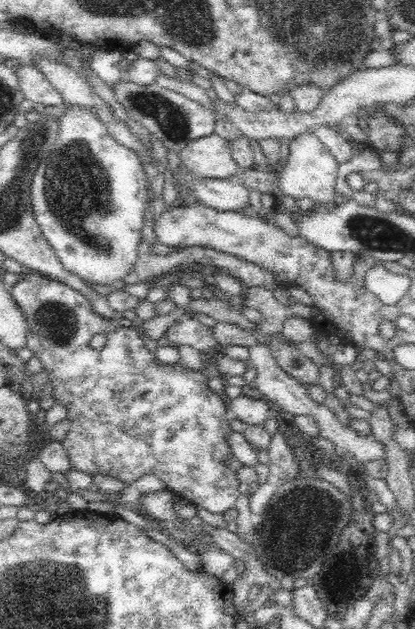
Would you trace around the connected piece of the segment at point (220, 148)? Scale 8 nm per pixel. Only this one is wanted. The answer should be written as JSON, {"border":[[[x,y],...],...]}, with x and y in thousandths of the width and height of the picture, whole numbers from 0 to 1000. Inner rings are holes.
{"border":[[[516,210],[458,224],[431,248],[436,261],[477,283],[566,285],[578,273],[557,246],[557,227]]]}

